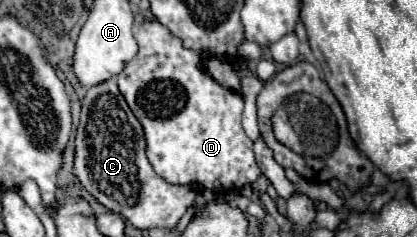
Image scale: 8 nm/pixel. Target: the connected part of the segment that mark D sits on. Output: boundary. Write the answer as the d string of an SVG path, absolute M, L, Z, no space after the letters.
M145 21L139 25L135 39L139 51L117 75L117 83L127 105L143 125L147 139L147 159L155 173L167 183L199 185L197 189L209 189L213 193L237 191L245 185L253 185L261 171L253 159L253 141L241 127L243 97L211 79L201 65L201 53L185 49L177 37L169 37L169 31L159 21Z

